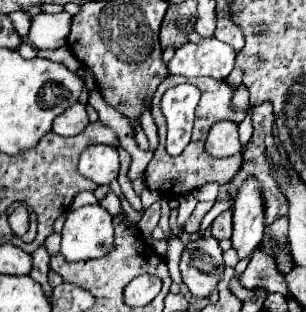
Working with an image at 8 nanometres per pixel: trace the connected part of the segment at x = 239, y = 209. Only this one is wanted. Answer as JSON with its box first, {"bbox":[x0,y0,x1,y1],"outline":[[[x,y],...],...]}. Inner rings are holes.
{"bbox":[231,179,265,259],"outline":[[[247,179],[237,191],[233,207],[233,237],[231,245],[237,251],[239,259],[251,259],[253,251],[261,245],[263,239],[263,219],[265,207],[259,191],[257,179]]]}

